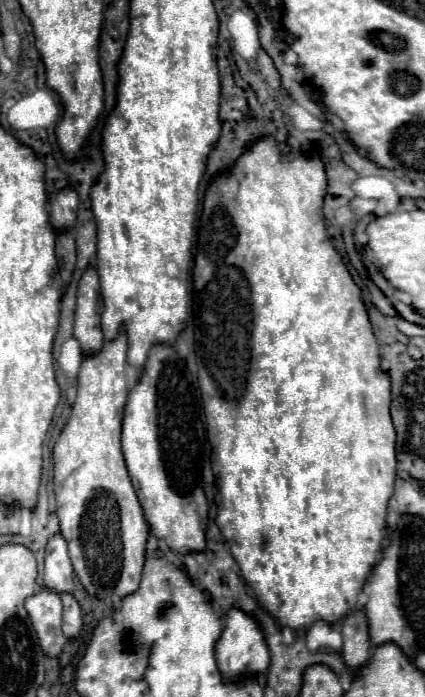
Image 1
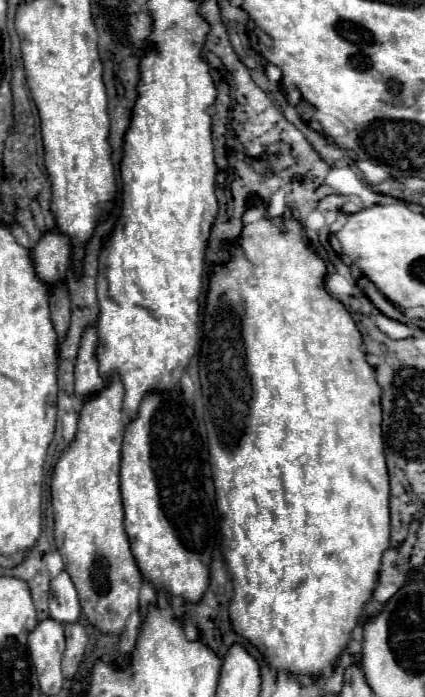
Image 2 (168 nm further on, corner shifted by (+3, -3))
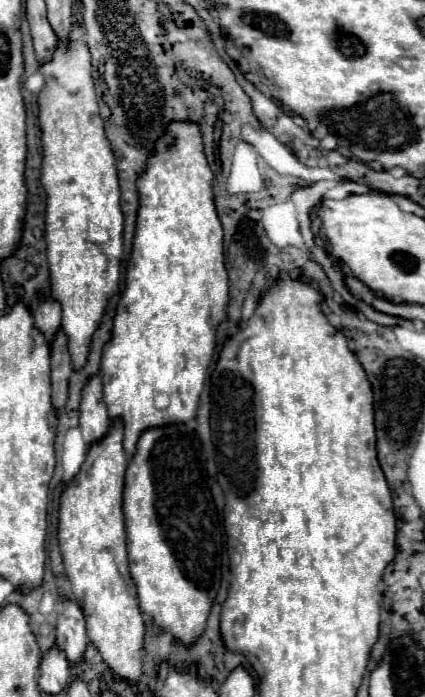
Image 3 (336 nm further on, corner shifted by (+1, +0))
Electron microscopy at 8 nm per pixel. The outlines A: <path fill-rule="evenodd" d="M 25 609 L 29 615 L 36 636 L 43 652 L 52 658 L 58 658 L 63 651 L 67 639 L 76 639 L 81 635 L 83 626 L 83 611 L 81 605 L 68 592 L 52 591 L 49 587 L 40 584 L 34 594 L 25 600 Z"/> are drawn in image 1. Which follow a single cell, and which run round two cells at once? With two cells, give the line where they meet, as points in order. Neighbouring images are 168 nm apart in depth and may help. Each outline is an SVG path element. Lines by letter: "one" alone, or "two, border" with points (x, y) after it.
A: two, border (59, 594), (62, 606), (60, 618), (61, 631), (68, 638)

